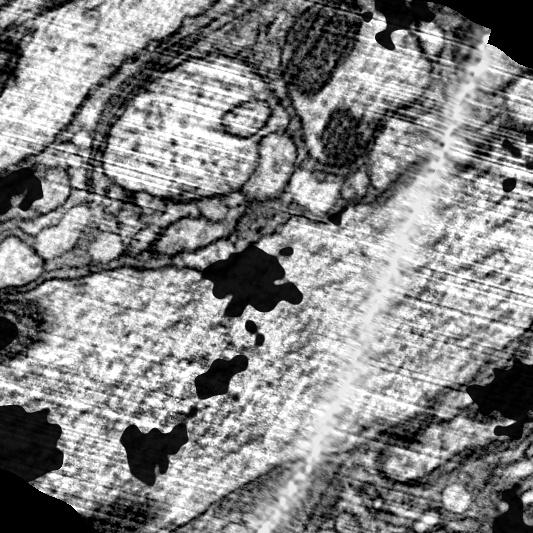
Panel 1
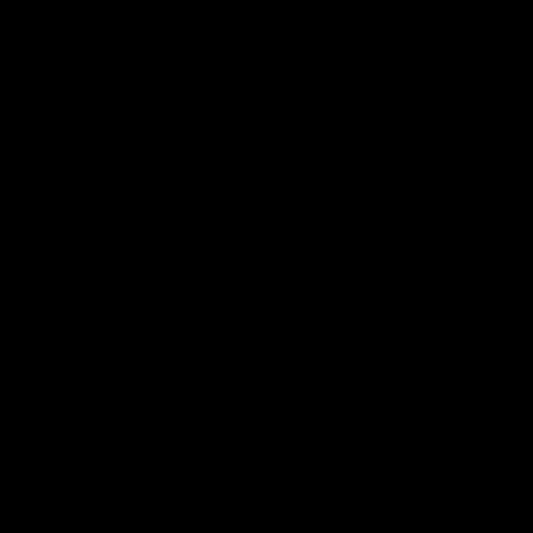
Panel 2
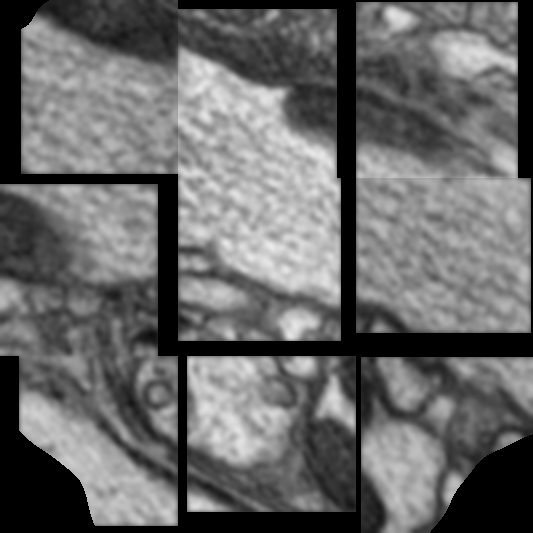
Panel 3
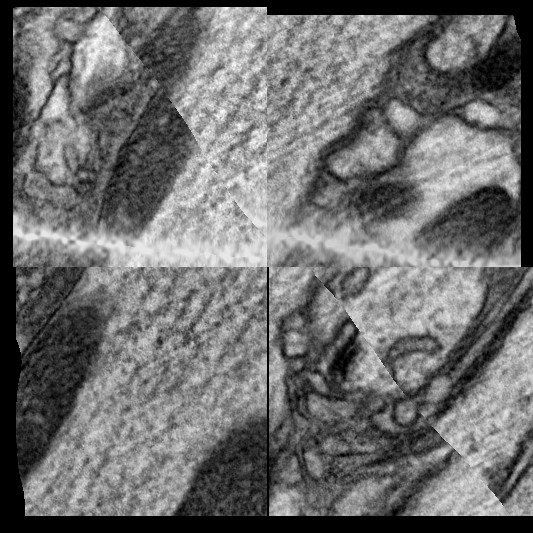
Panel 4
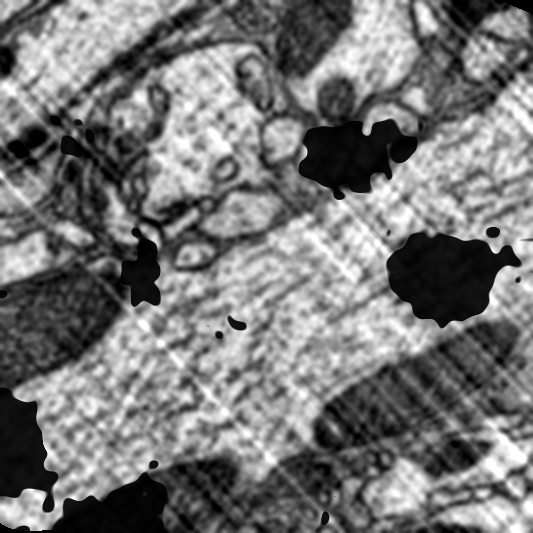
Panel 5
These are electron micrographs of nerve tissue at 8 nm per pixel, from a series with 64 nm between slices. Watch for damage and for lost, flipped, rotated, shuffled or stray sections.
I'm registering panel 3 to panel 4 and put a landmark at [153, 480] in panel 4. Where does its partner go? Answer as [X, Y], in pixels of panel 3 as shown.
[53, 145]

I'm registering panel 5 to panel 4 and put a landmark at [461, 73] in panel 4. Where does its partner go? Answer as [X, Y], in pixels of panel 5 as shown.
[464, 46]

